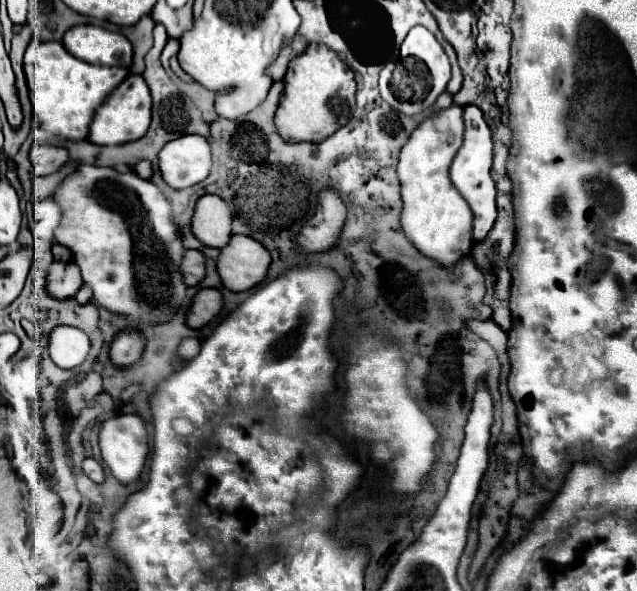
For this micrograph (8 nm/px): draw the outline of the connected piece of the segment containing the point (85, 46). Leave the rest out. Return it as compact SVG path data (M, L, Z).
M82 24L64 34L64 46L76 58L102 66L126 66L132 64L130 42L124 34L112 32L100 26Z

